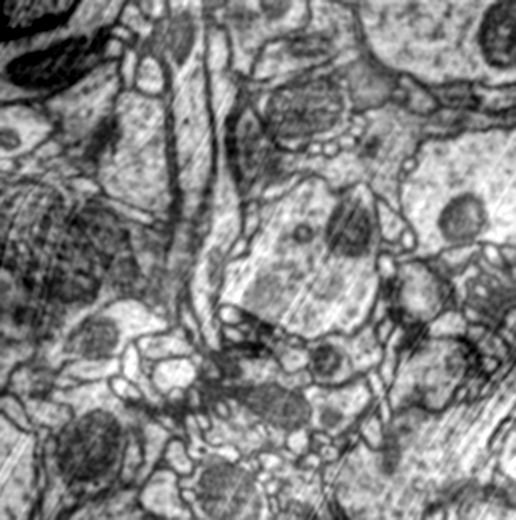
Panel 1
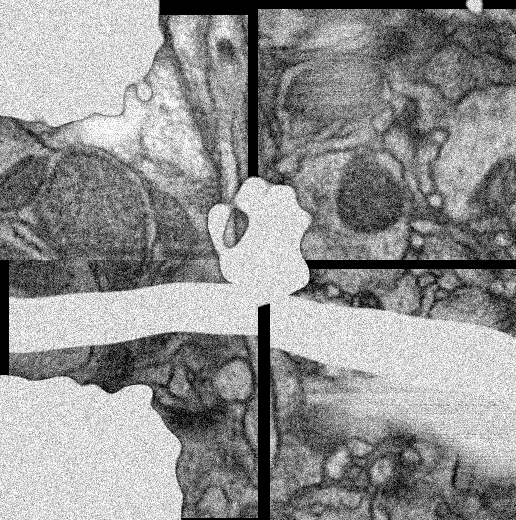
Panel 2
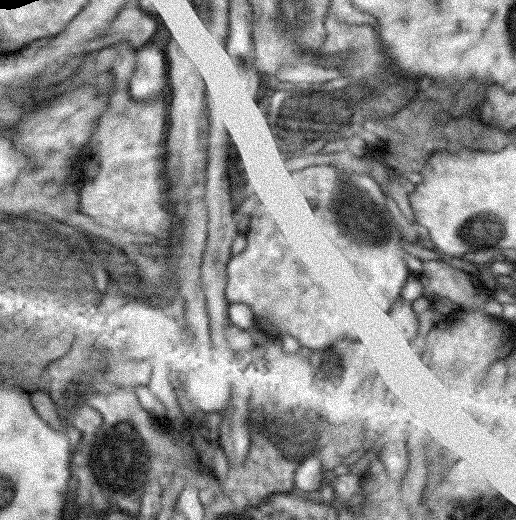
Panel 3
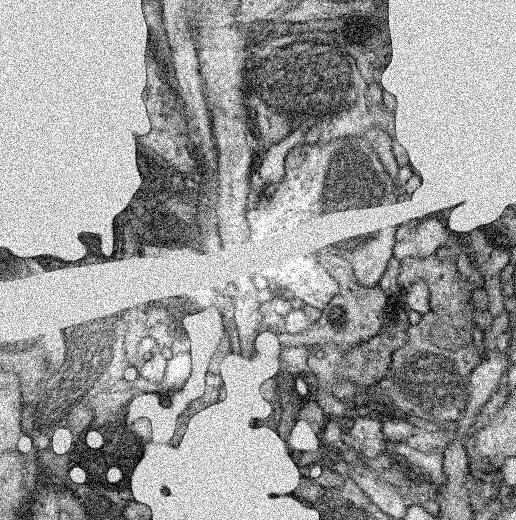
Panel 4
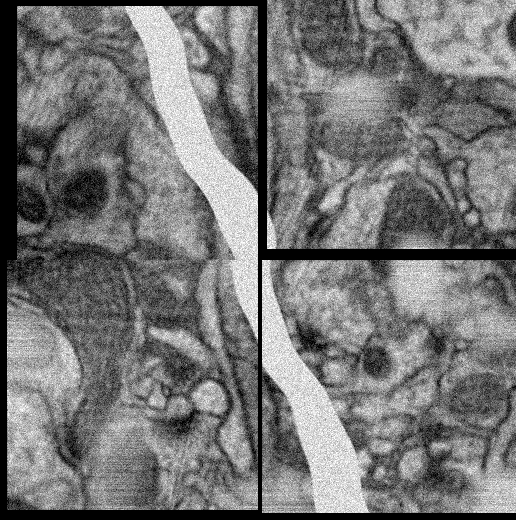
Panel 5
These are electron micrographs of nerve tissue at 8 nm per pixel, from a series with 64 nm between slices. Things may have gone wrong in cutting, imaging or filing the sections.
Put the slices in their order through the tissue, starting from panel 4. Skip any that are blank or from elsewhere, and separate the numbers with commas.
4, 5, 2, 3, 1

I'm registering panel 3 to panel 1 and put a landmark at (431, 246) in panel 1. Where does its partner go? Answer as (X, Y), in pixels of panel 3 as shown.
(453, 250)

